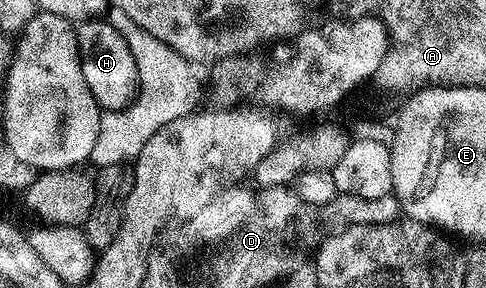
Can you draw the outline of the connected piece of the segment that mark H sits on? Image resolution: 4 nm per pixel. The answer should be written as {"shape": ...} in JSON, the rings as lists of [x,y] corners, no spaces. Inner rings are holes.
{"shape":[[[91,19],[79,23],[76,28],[77,46],[81,54],[81,71],[93,98],[103,111],[128,109],[137,98],[138,73],[127,41],[113,23],[103,19]]]}

